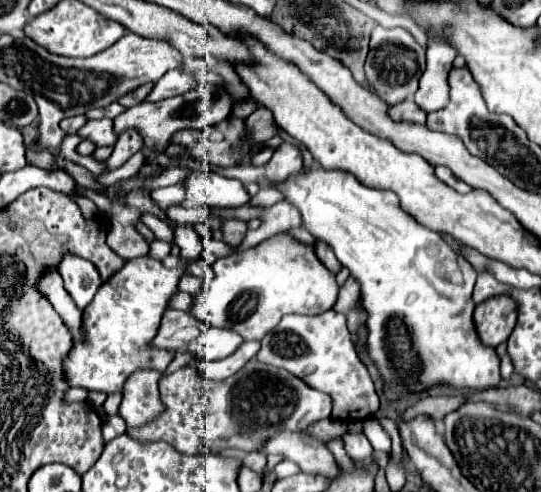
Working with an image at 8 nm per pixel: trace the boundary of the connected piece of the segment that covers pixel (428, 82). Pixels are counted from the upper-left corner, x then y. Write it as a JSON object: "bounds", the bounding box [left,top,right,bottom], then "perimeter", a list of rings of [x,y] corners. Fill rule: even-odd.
{"bounds":[415,37,455,111],"perimeter":[[[429,37],[427,69],[419,81],[415,103],[425,111],[439,111],[449,103],[449,71],[455,59],[455,49],[449,47],[441,37]]]}

